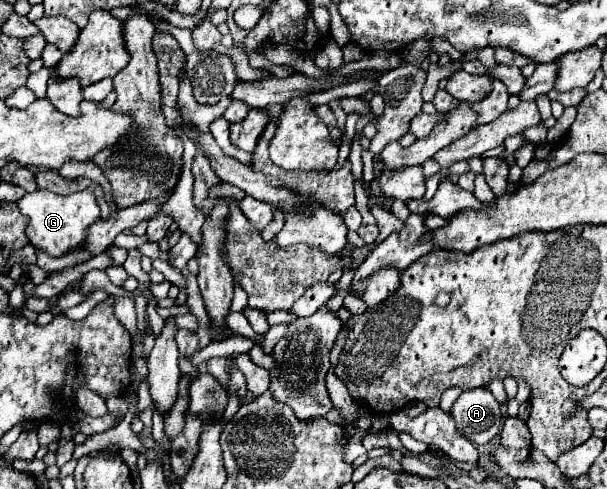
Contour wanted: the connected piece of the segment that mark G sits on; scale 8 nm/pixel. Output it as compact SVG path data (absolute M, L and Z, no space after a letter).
M36 191L28 193L18 201L18 207L24 217L28 217L26 237L28 243L50 257L62 257L66 253L78 251L86 245L88 227L94 225L100 219L100 207L96 203L96 197L92 191L80 191L68 197L56 195L52 191Z

